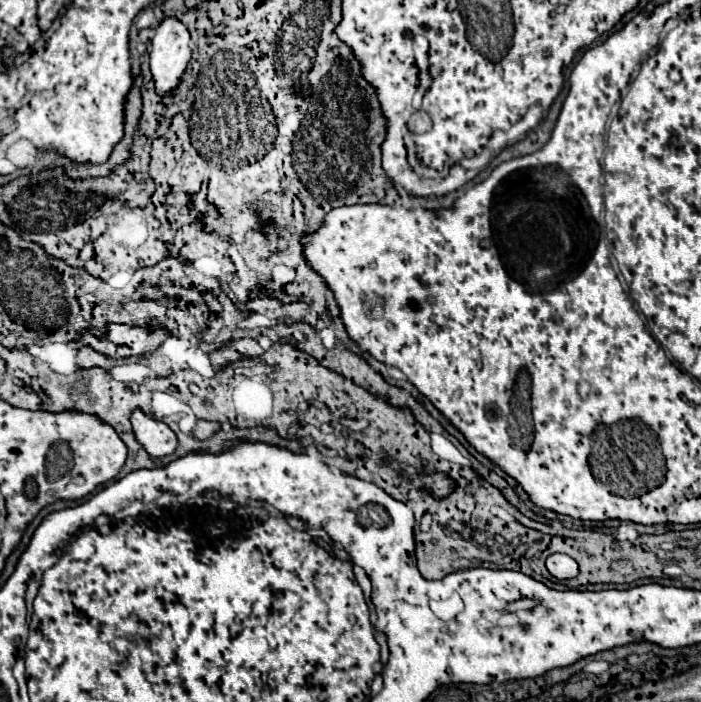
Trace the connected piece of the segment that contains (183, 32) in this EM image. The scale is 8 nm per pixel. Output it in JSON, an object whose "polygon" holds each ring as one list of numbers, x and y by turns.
{"polygon":[[176,18,162,20,154,30,150,46,150,70,158,96,168,96,180,86,182,74,192,56,188,44,188,28]]}

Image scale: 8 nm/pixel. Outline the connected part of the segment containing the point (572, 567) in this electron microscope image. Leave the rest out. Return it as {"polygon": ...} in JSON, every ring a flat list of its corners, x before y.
{"polygon":[[552,554,552,556,548,556,546,568,558,580,568,580,568,578,578,576,578,564,576,564,576,560,572,560,566,554]]}

